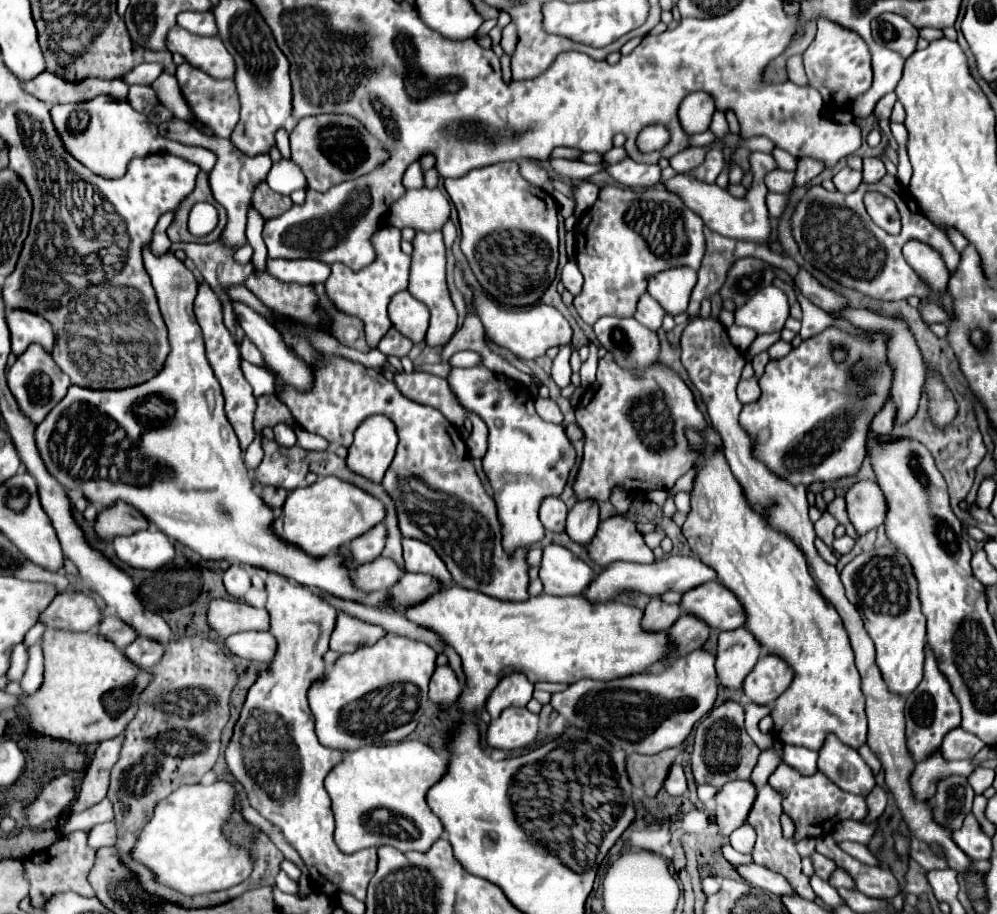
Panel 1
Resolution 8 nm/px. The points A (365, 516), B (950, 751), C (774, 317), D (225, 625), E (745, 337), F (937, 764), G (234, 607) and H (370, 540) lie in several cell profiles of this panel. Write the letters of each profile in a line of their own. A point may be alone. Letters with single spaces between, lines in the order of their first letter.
A
B
C
D G
E
F
H

